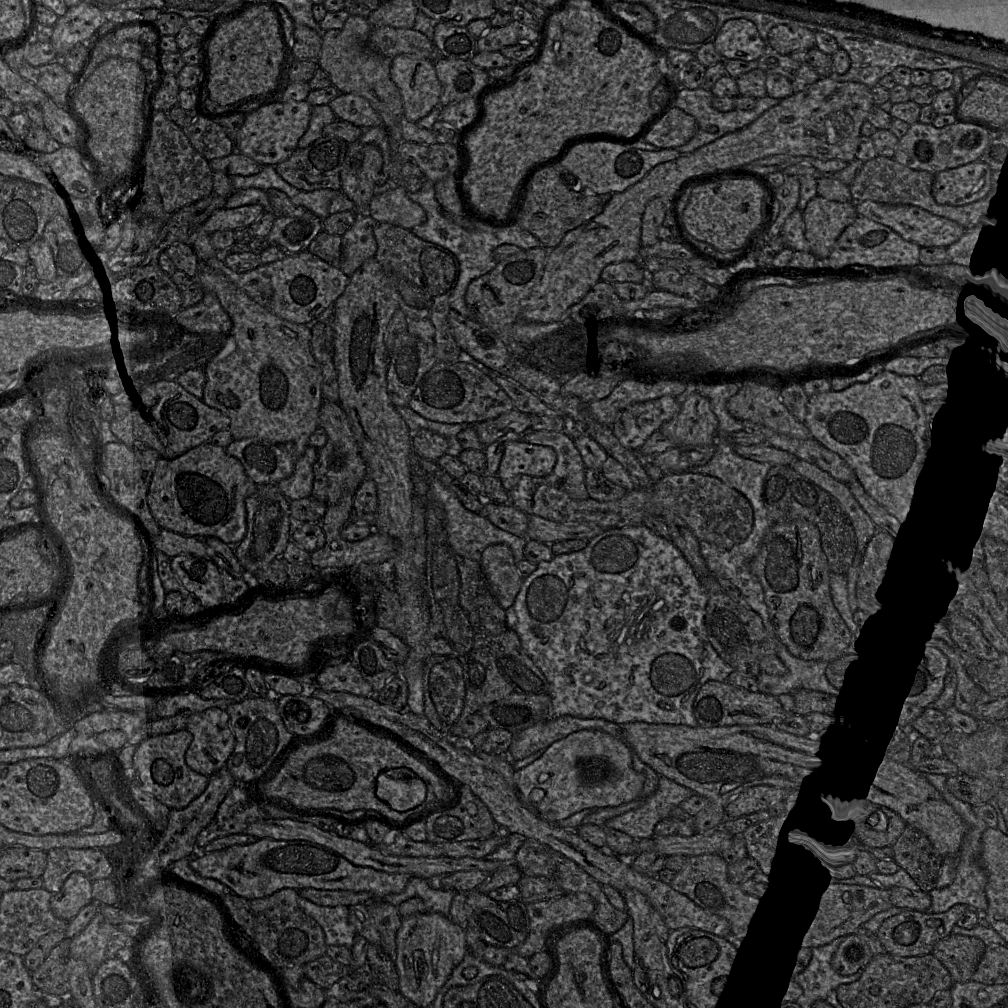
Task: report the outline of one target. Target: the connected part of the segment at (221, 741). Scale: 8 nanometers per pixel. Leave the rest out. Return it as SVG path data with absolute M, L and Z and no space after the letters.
M213 707L192 714L187 719L186 729L192 734L192 742L185 754L185 761L189 768L210 777L226 765L235 747L235 735L230 727L226 710Z

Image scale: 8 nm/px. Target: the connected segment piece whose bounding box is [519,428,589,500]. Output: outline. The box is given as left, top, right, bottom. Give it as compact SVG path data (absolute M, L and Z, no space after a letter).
M530 428L521 434L522 441L551 447L556 453L556 463L545 479L571 498L589 498L585 485L586 467L568 431L534 431Z

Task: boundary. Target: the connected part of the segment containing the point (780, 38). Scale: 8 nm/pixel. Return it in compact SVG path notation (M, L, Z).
M775 26L767 35L767 46L767 50L781 56L788 56L795 52L807 52L815 46L814 36L805 28Z

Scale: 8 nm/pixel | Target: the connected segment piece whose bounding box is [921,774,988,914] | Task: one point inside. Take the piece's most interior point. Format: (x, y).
(968, 887)

